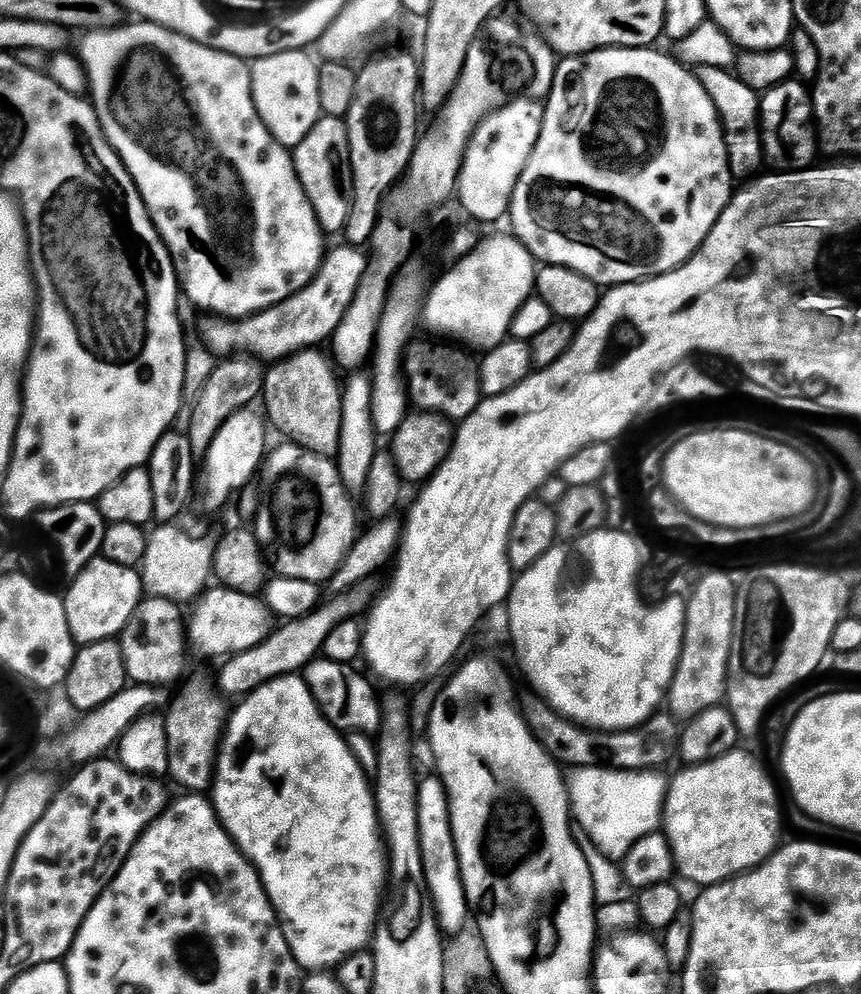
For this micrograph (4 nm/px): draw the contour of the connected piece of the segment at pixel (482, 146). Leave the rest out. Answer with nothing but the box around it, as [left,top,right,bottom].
[458,98,544,224]

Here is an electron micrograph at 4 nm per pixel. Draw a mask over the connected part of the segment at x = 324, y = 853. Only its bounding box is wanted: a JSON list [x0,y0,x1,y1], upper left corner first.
[214,675,390,969]

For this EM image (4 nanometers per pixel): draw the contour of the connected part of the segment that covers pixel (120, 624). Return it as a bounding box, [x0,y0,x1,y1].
[62,558,146,646]

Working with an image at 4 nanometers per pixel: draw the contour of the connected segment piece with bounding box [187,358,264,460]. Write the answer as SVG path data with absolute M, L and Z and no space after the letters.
M234 358L219 363L211 376L208 378L203 391L194 403L194 413L190 423L190 430L187 434L190 442L192 456L197 460L207 457L208 450L213 444L218 430L236 411L241 411L256 396L263 391L263 369L255 361L244 358Z

